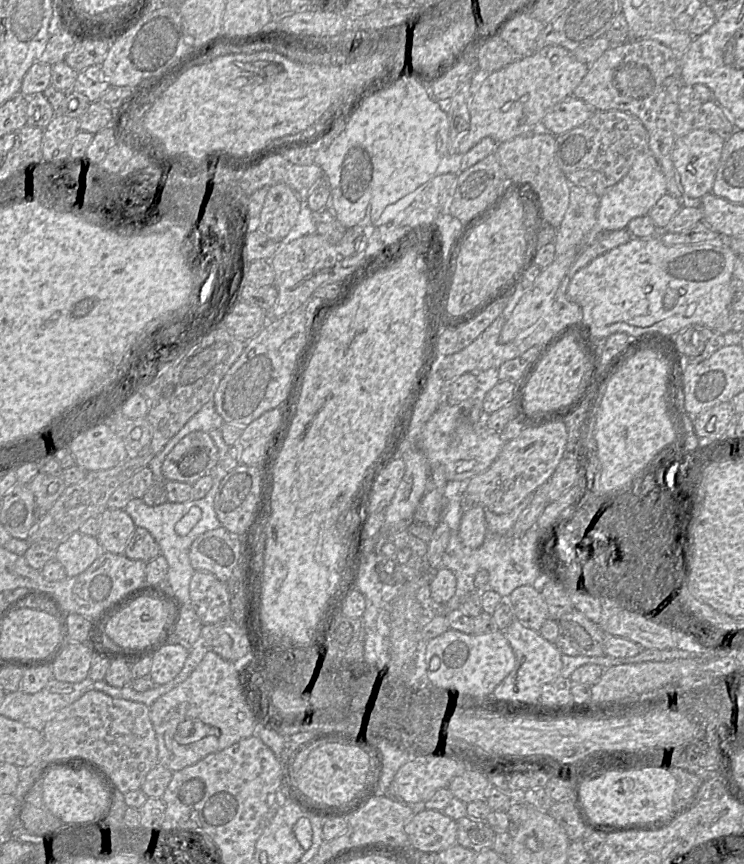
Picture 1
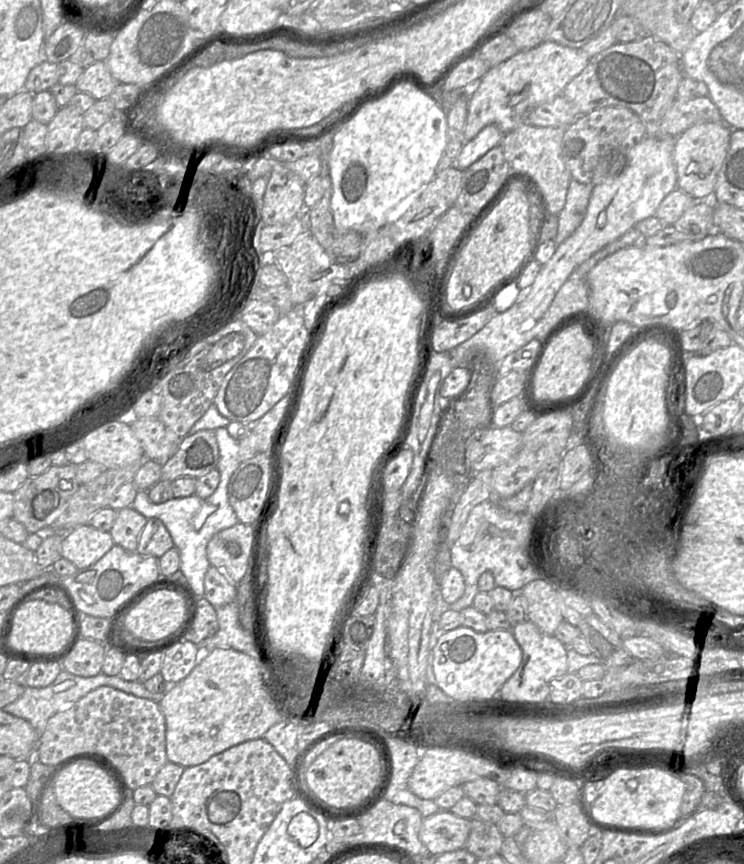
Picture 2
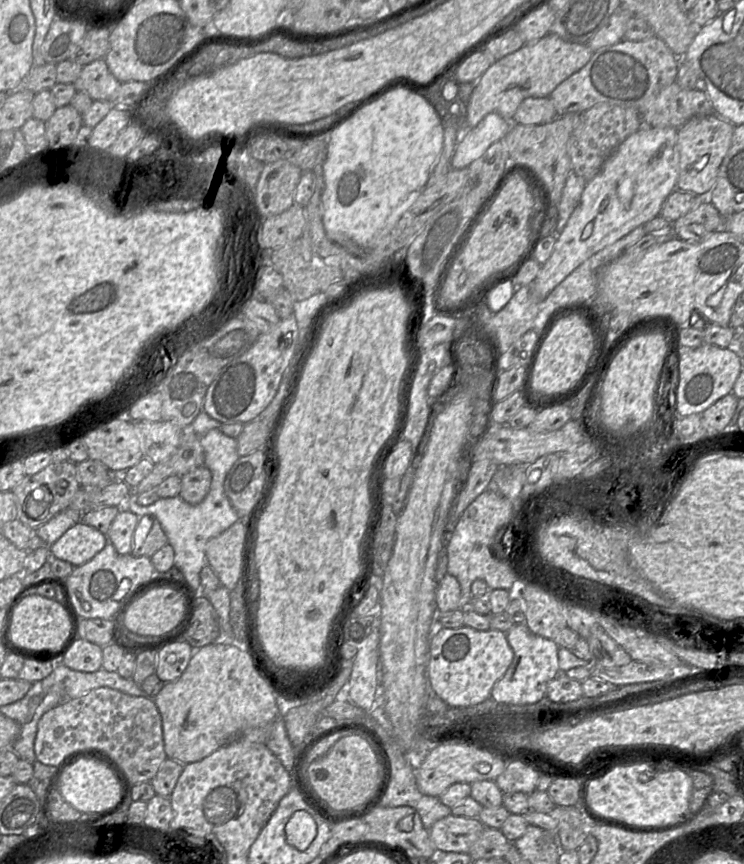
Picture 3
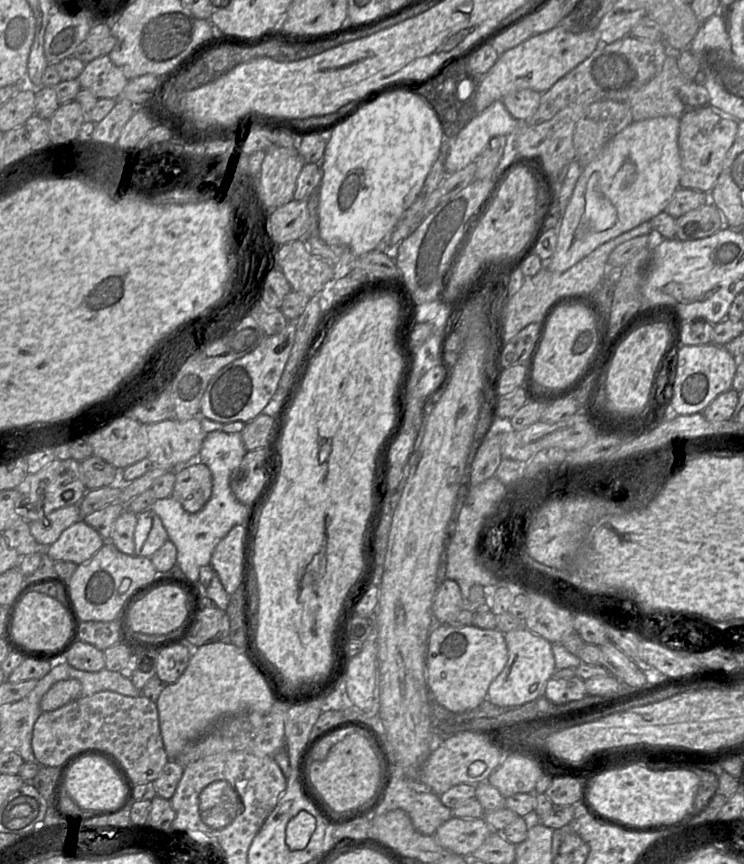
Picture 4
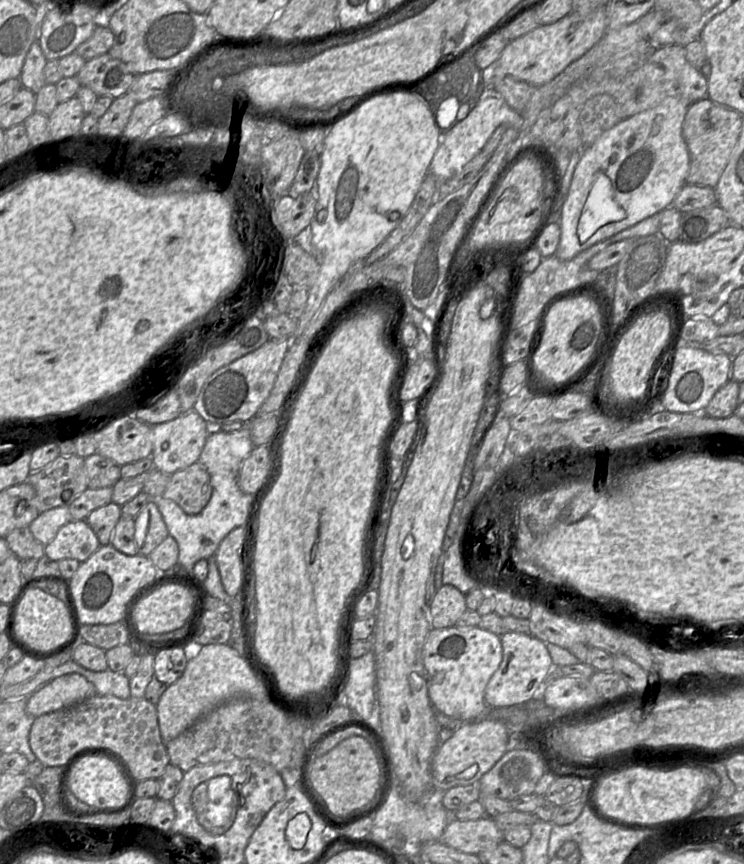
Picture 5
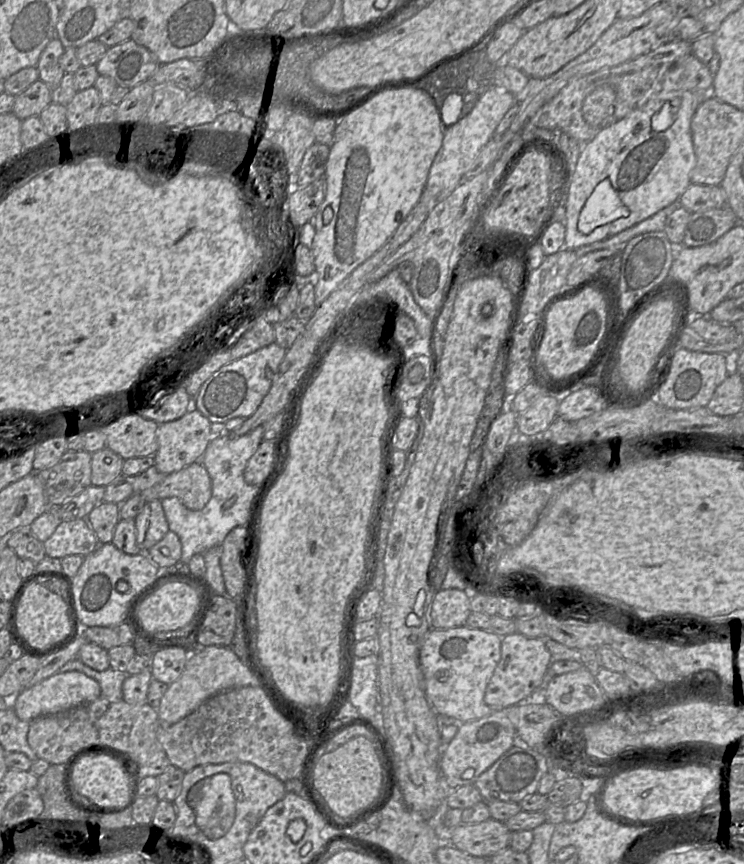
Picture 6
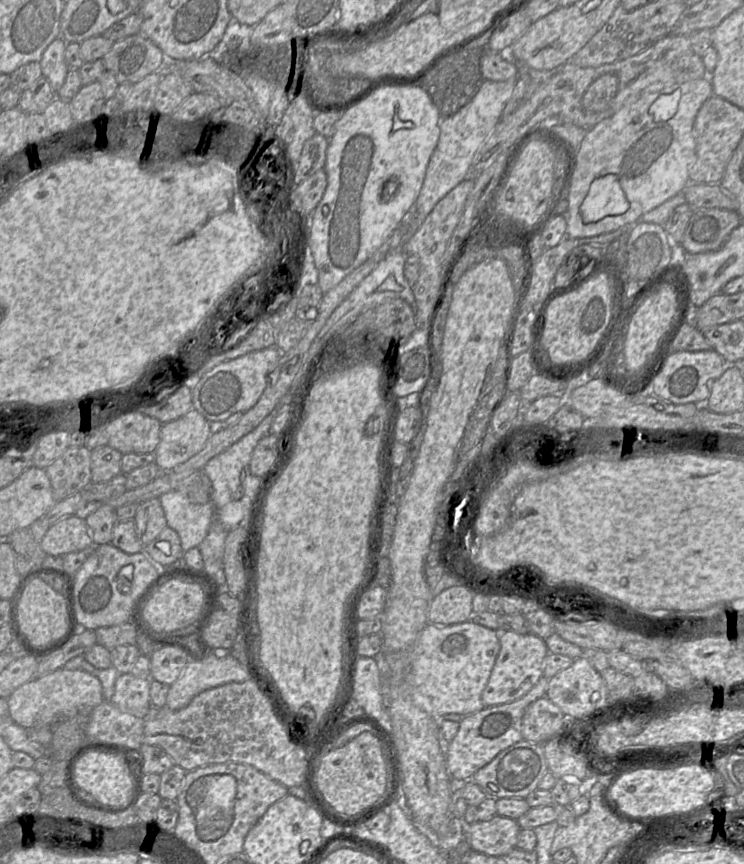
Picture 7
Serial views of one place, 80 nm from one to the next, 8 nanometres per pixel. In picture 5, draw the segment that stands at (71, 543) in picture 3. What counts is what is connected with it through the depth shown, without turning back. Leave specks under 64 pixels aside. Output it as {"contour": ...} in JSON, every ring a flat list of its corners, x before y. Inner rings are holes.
{"contour":[[71,520,44,546,44,554,54,561,75,559,83,562,99,547,99,540,86,520]]}

